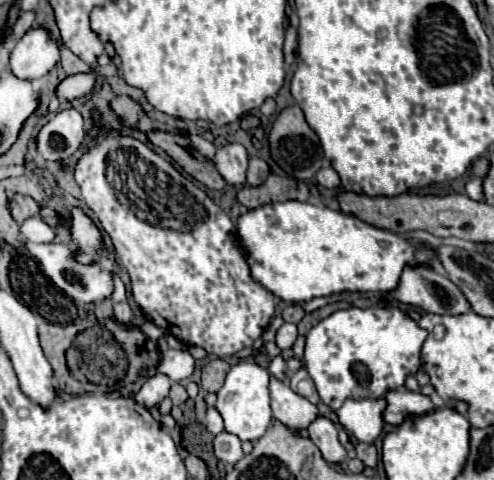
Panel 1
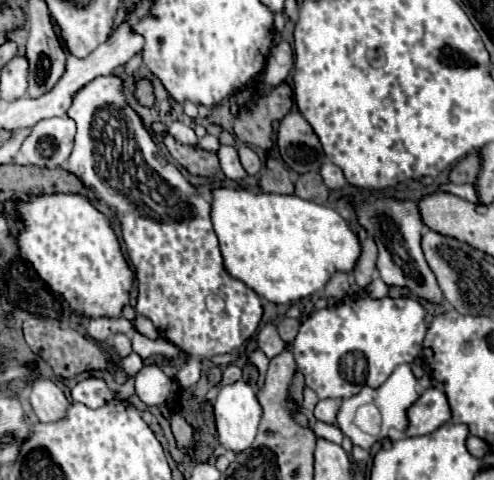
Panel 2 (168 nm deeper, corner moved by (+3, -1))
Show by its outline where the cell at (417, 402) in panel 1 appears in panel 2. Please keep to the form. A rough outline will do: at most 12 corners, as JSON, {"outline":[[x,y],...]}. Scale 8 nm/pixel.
{"outline":[[429,388],[409,408],[407,436],[451,420],[447,396]]}

